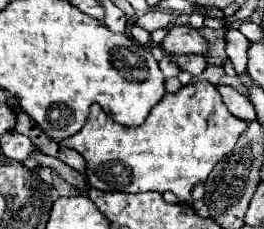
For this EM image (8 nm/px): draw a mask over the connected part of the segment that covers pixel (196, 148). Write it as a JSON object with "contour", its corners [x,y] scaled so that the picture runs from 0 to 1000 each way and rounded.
{"contour":[[[758,354],[689,380],[667,415],[621,415],[553,537],[508,563],[447,546],[386,467],[356,459],[326,546],[288,590],[227,616],[227,633],[318,686],[333,817],[462,843],[652,834],[682,886],[727,895],[720,825],[788,782],[811,721],[886,651],[924,563],[932,537],[856,476],[818,380],[788,354]]]}

